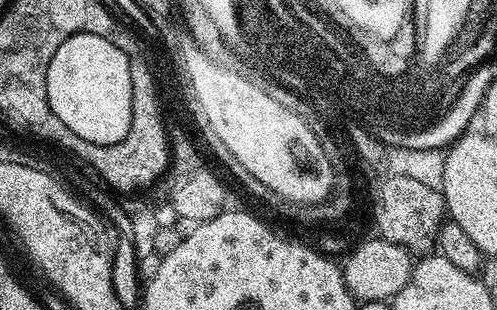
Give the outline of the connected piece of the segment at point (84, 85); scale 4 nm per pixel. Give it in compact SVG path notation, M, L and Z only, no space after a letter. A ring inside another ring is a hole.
M77 34L60 48L56 48L56 56L52 56L52 64L48 64L46 73L46 91L48 104L52 112L68 128L72 128L83 140L92 141L98 145L115 145L118 140L124 140L131 123L132 113L132 80L129 79L129 62L131 55L120 52L118 42L100 36L99 34Z

